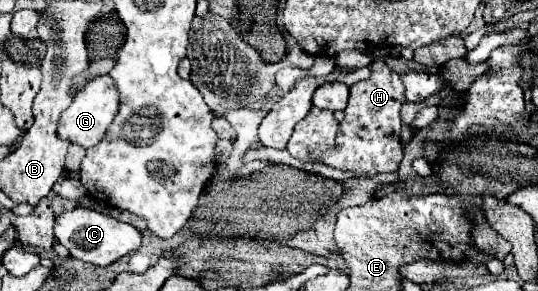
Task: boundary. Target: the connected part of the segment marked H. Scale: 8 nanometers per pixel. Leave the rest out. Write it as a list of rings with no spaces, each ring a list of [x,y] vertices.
[[[381,60],[371,62],[369,68],[371,68],[371,76],[365,80],[359,80],[357,84],[351,86],[349,104],[345,108],[345,118],[339,122],[337,146],[333,152],[327,152],[323,158],[323,162],[327,166],[343,170],[343,172],[353,172],[353,174],[357,174],[357,178],[373,178],[383,172],[395,172],[403,158],[403,144],[401,144],[401,136],[399,136],[399,132],[401,132],[399,110],[401,110],[401,104],[405,102],[405,94],[403,94],[405,90],[403,90],[401,78]]]

